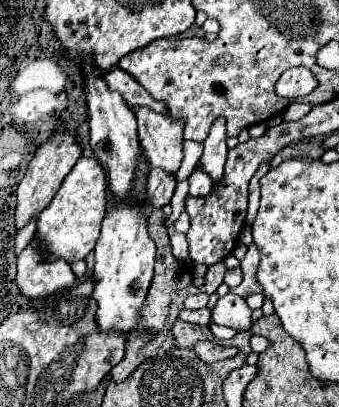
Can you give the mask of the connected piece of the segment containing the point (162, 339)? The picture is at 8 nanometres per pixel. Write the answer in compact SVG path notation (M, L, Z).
M160 209L152 211L152 215L148 217L148 231L150 231L152 241L156 243L156 273L154 273L154 279L152 279L152 285L150 285L150 291L148 291L148 301L146 301L148 309L144 309L142 321L136 327L136 333L132 333L132 341L126 341L126 355L124 355L124 359L110 371L116 383L126 381L126 377L130 377L130 373L140 363L144 363L146 359L156 357L156 355L164 355L166 349L174 347L174 337L172 337L170 329L172 329L174 321L178 319L180 309L184 307L184 299L190 297L190 295L200 293L200 289L192 283L192 275L172 255L170 235L168 235L168 231L166 231L166 227L162 223L162 217L164 215L162 215Z

